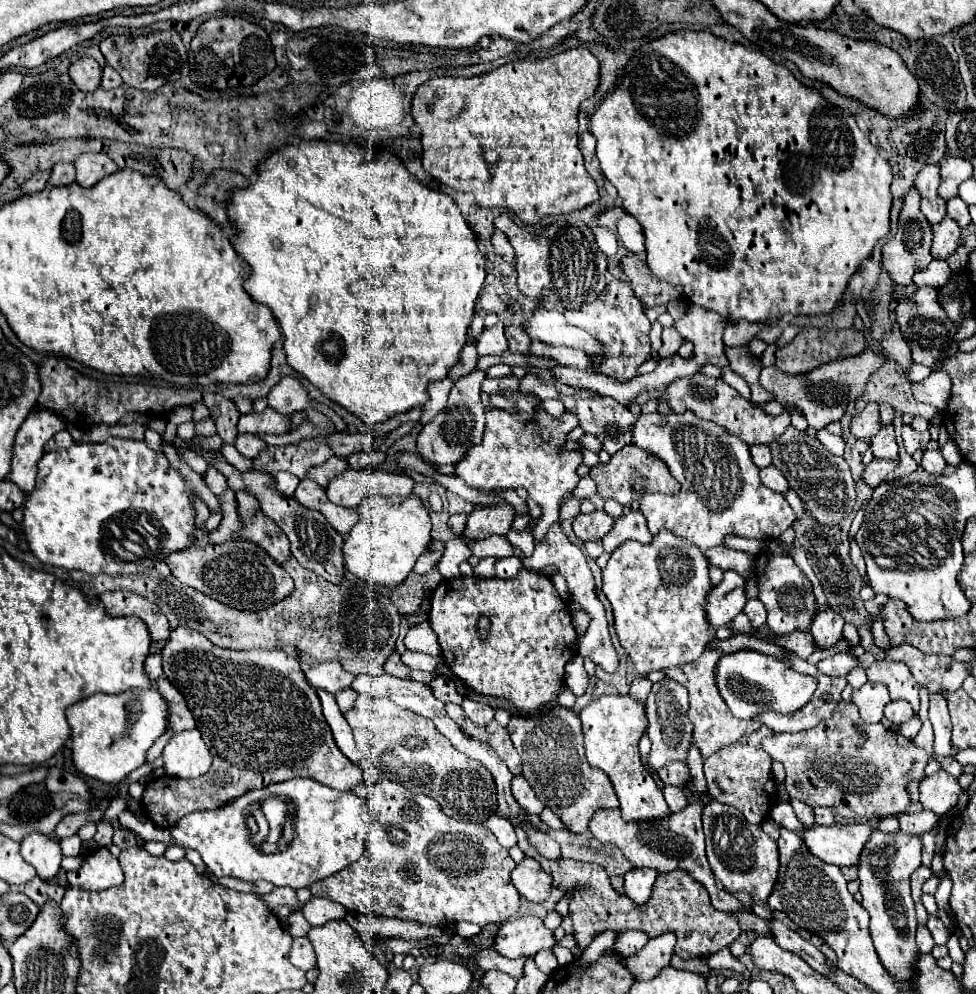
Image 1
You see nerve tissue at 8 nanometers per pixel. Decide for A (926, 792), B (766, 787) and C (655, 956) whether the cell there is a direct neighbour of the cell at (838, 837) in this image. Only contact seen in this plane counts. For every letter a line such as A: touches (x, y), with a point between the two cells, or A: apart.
A: apart
B: apart
C: apart

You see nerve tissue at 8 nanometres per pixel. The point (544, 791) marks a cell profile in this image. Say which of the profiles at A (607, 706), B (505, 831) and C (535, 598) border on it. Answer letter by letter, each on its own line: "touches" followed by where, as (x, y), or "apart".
A: touches (596, 767)
B: apart
C: touches (534, 712)

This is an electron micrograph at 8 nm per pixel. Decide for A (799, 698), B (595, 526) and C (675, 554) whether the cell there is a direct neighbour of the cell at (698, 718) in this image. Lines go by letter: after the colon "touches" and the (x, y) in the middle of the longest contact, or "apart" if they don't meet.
A: touches (723, 697)
B: apart
C: touches (686, 662)

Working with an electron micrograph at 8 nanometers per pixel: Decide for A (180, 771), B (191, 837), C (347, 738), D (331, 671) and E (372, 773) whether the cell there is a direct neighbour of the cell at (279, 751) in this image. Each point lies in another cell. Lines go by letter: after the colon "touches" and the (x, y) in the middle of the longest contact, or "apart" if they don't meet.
A: touches (209, 767)
B: touches (262, 788)
C: touches (331, 729)
D: touches (308, 681)
E: touches (362, 772)

